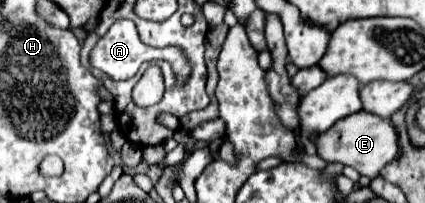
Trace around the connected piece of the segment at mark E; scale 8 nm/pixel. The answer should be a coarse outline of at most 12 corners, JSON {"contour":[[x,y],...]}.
{"contour":[[358,111],[316,141],[328,163],[374,179],[400,153],[388,117]]}

